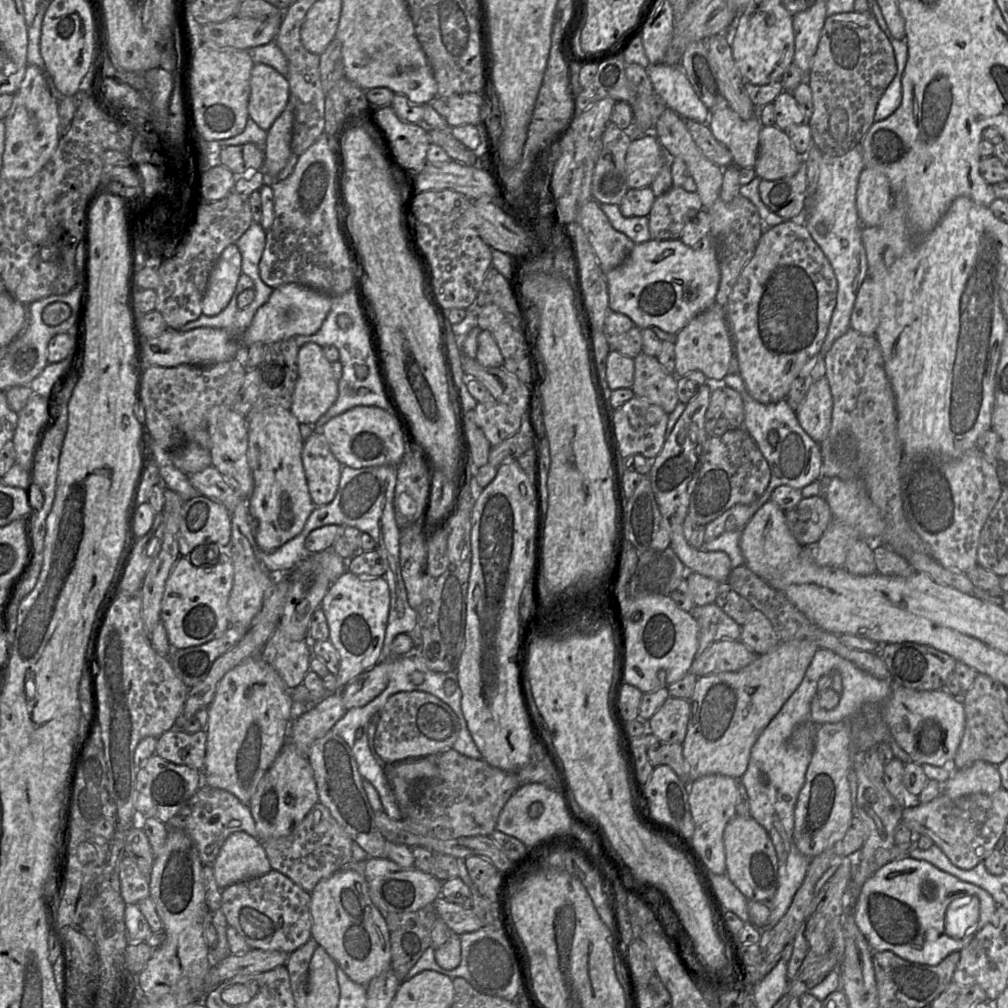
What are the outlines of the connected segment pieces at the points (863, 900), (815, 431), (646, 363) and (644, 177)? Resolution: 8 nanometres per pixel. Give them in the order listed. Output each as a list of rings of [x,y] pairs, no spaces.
[[[902,856],[876,870],[861,888],[853,908],[858,928],[873,952],[891,951],[912,963],[935,966],[952,952],[960,952],[992,919],[998,905],[984,889],[963,882],[934,865]]]
[[[826,377],[814,382],[795,411],[804,431],[817,443],[826,436],[831,425],[833,398]]]
[[[640,353],[634,358],[634,382],[632,391],[635,396],[661,407],[670,414],[679,402],[677,377],[669,373],[657,357]]]
[[[653,131],[633,140],[625,158],[628,187],[650,187],[661,168],[670,162],[670,159]]]

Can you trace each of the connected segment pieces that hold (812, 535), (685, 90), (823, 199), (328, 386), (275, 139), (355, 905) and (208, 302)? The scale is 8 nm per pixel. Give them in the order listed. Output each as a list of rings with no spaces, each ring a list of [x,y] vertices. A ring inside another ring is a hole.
[[[822,495],[803,498],[784,516],[788,529],[801,546],[815,545],[832,520],[831,509]]]
[[[649,64],[645,69],[654,92],[668,108],[684,120],[708,122],[711,110],[696,95],[680,65]]]
[[[861,143],[841,157],[823,154],[820,162],[817,189],[809,199],[807,199],[806,192],[806,208],[800,222],[804,223],[813,240],[829,260],[838,284],[836,305],[827,335],[819,352],[819,355],[823,357],[835,340],[851,328],[850,318],[857,293],[868,276],[866,250],[862,242],[862,229],[864,226],[858,216],[856,207],[857,186],[864,167]],[[819,223],[827,226],[828,232],[825,235],[820,235],[817,232]]]
[[[307,343],[299,348],[297,365],[298,379],[290,411],[300,424],[314,425],[336,401],[338,381],[334,377],[331,363],[324,356],[323,348],[315,343]]]
[[[288,102],[283,112],[267,132],[265,159],[262,166],[269,182],[277,179],[292,155],[291,140],[294,125],[294,107]]]
[[[340,869],[331,876],[321,880],[314,887],[311,894],[310,915],[311,915],[311,938],[316,941],[318,946],[324,948],[329,956],[336,962],[336,964],[345,972],[345,974],[355,983],[367,986],[368,983],[379,974],[383,973],[391,967],[391,951],[389,930],[383,918],[381,911],[373,904],[370,896],[367,882],[364,875],[351,869]]]
[[[236,244],[228,245],[214,265],[202,300],[202,314],[217,316],[230,303],[242,274],[242,255]]]

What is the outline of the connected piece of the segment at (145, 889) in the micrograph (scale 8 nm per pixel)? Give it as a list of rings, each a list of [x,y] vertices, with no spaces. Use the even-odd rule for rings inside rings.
[[[125,856],[119,866],[120,893],[125,904],[137,904],[149,897],[149,877],[140,871],[130,857]]]

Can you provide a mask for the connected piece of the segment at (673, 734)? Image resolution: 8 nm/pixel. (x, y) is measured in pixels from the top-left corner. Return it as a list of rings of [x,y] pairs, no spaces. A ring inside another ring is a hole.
[[[669,697],[647,722],[647,731],[660,743],[682,744],[690,717],[689,700]]]

